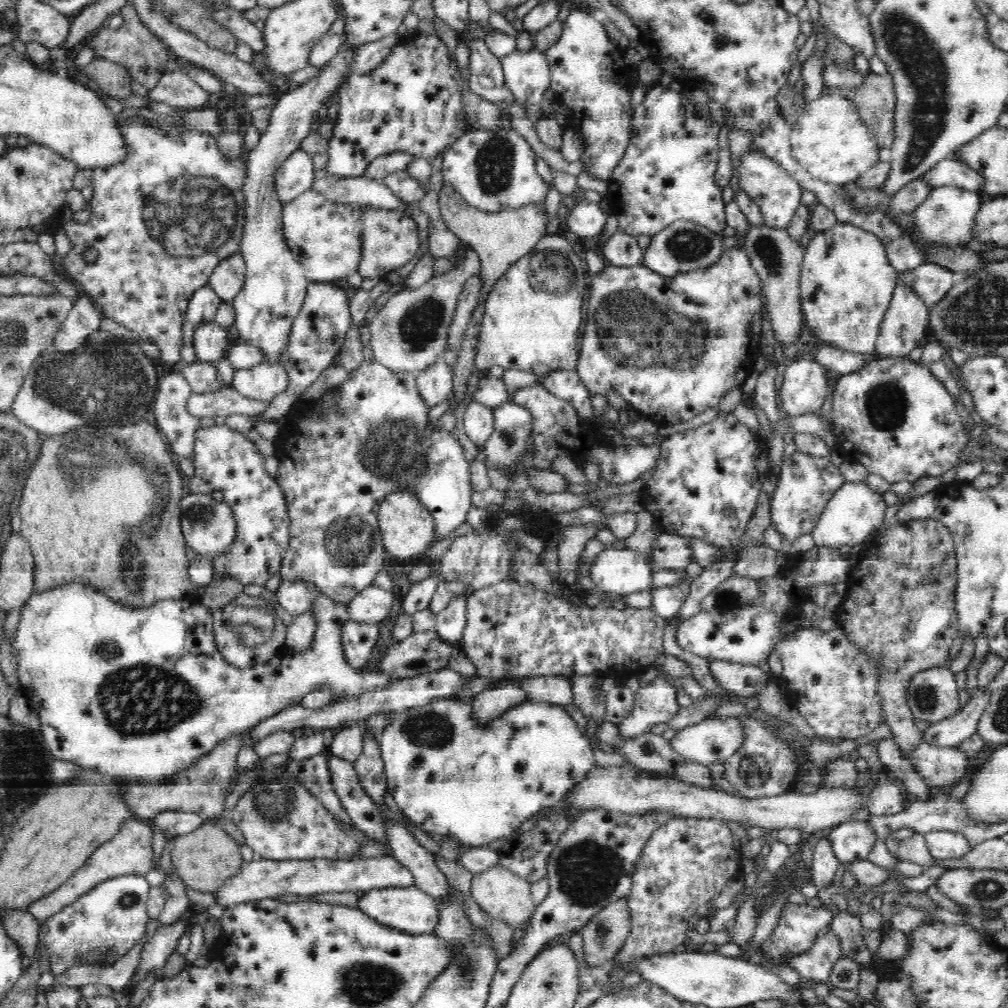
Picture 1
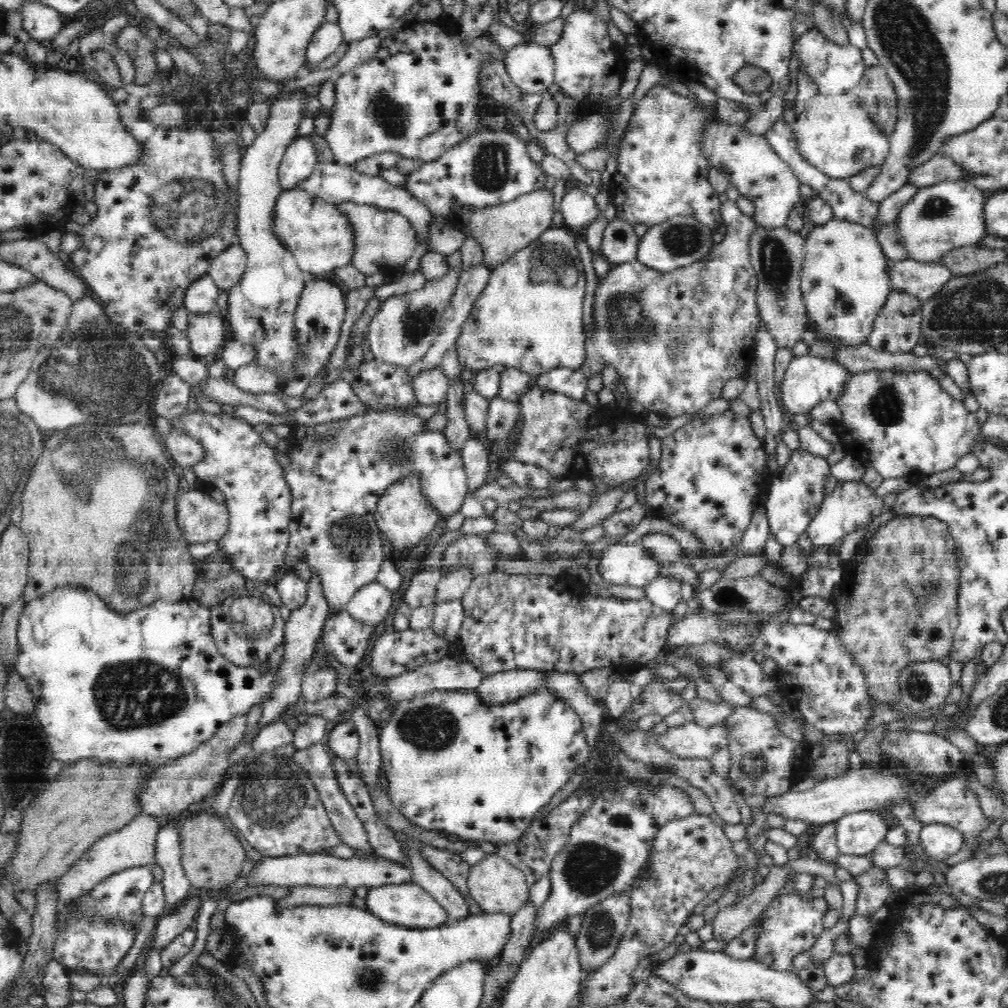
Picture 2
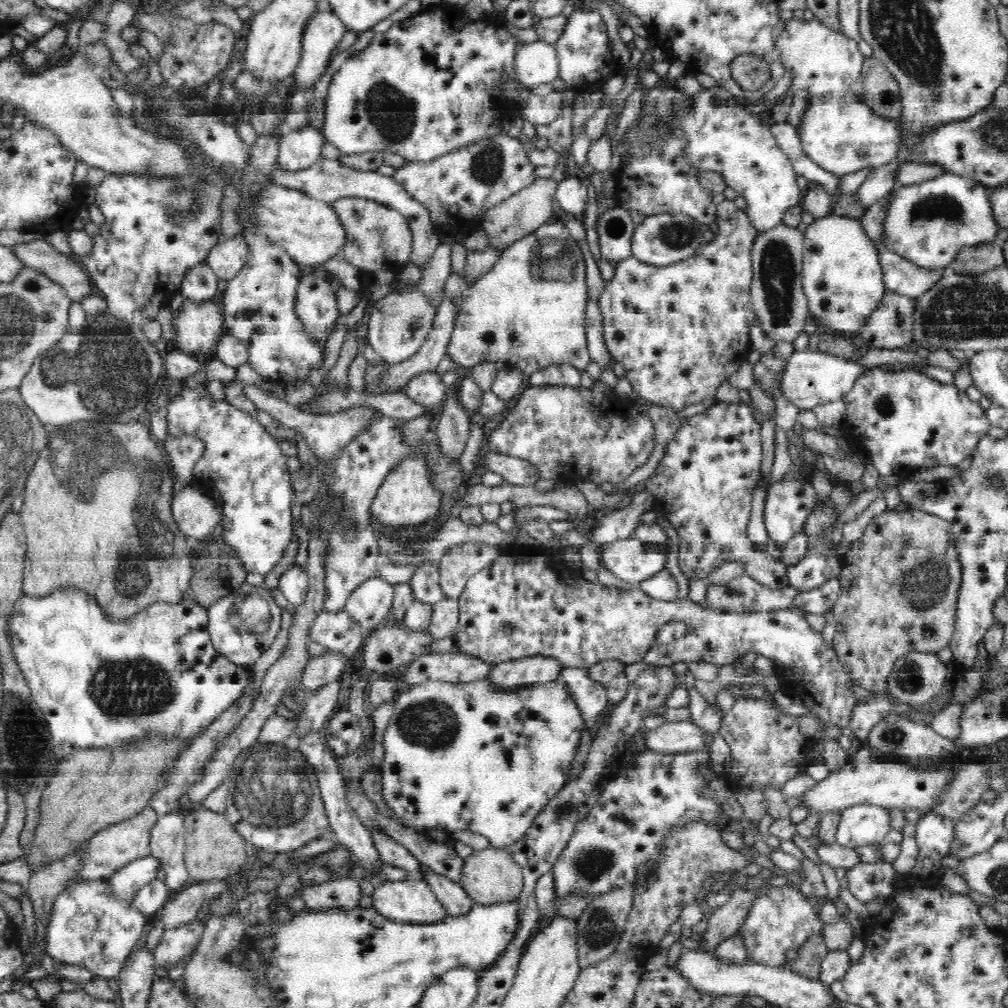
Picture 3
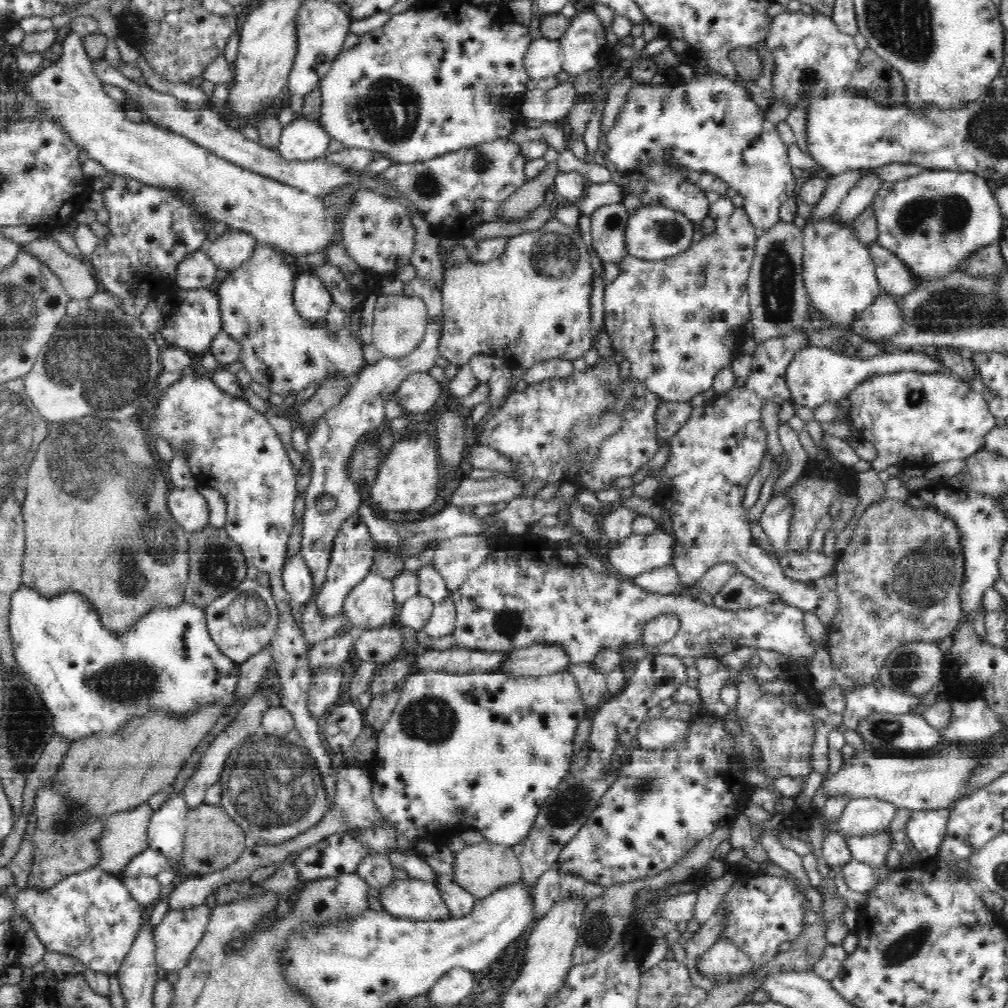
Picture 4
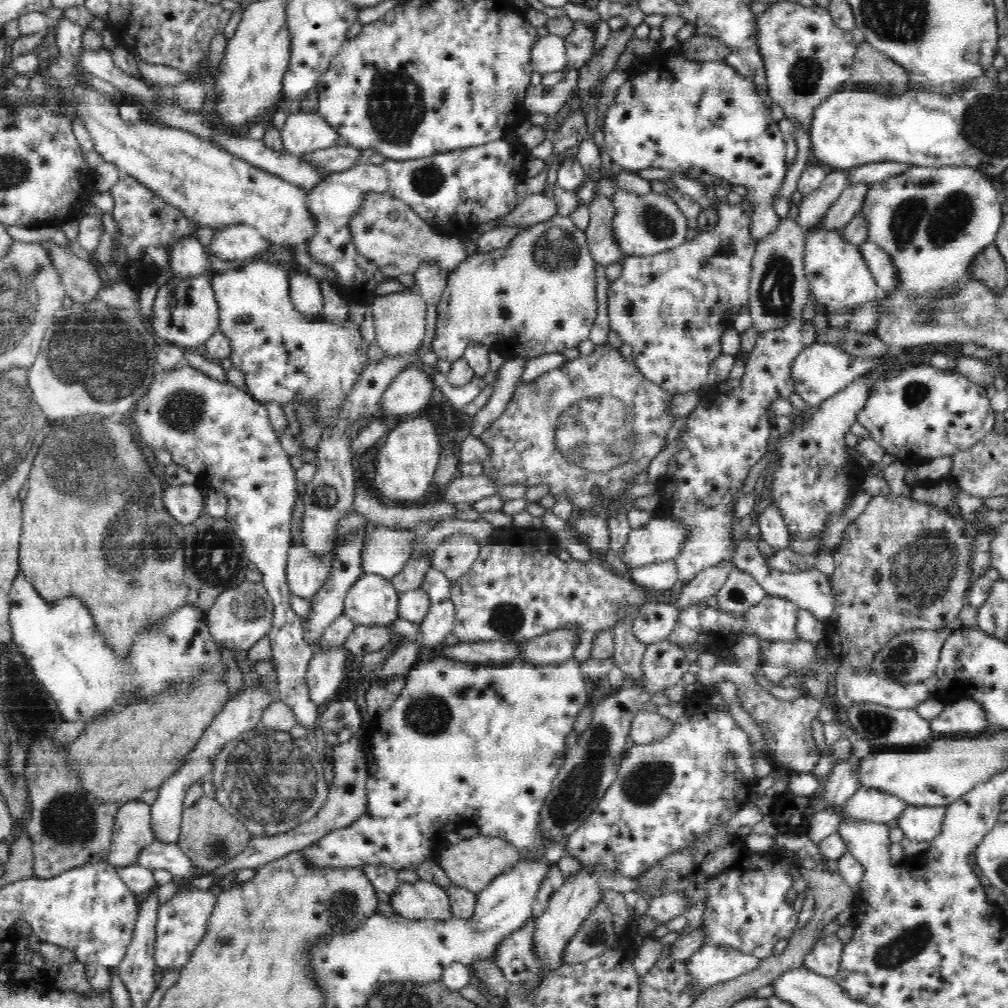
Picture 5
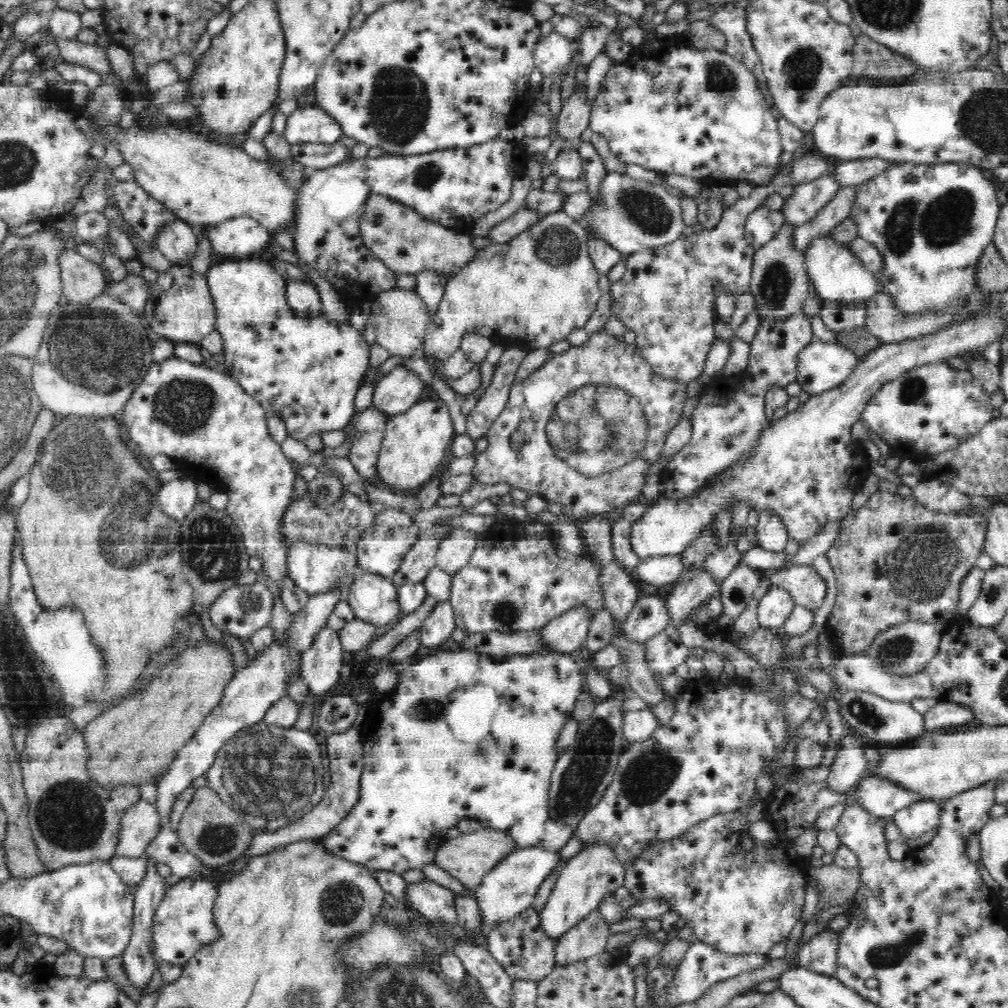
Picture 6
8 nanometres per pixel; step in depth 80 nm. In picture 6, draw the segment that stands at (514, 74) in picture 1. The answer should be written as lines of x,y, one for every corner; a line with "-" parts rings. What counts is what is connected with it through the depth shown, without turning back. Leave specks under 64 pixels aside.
554,31
541,36
534,48
535,68
548,78
556,78
565,72
571,57
570,40

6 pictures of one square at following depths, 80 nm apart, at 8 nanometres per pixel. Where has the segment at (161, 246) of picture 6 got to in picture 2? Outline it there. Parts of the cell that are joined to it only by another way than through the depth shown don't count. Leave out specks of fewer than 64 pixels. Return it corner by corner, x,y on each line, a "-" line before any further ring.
208,273
196,278
192,286
188,286
184,296
184,306
189,314
208,314
216,312
216,301
220,292
216,283

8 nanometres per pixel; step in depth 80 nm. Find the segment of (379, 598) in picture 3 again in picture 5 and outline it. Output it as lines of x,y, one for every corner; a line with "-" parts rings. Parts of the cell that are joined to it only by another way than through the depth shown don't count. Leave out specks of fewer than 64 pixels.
362,574
345,596
344,611
354,626
390,626
399,617
398,605
398,591
391,579

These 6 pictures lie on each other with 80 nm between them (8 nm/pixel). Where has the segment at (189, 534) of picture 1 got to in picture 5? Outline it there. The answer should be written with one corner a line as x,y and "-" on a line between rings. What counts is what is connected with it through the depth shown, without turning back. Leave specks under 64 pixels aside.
199,484
169,486
163,492
163,505
166,510
184,526
194,522
205,510
198,487

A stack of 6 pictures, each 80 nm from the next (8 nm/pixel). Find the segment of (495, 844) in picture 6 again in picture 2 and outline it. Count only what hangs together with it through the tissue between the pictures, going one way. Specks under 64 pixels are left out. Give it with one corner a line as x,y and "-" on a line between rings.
496,852
487,854
484,860
470,866
467,887
468,893
480,905
480,909
489,914
508,914
509,917
515,917
530,912
530,886
526,882
524,873
510,865

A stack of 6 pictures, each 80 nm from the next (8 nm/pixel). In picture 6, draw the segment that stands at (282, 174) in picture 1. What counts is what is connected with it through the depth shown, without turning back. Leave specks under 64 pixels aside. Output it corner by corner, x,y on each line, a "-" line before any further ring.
315,104
297,108
287,117
283,138
290,146
308,143
331,145
342,138
340,125

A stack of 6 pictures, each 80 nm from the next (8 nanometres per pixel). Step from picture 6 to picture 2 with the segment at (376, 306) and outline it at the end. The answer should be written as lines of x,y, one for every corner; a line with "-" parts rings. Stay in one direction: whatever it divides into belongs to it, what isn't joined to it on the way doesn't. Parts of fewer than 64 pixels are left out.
465,237
460,252
463,263
461,268
450,269
443,278
427,282
420,290
392,296
381,302
380,310
372,318
366,336
370,343
370,351
374,353
374,359
407,369
418,365
427,357
432,342
442,331
446,308
452,302
452,294
456,292
463,270
484,261
482,247
472,237

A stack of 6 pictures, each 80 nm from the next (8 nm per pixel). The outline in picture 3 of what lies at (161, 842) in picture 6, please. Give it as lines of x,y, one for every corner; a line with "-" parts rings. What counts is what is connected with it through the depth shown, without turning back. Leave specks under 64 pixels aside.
154,856
132,861
107,878
108,889
115,898
135,906
137,892
140,892
144,885
148,885
156,879
159,867
158,859

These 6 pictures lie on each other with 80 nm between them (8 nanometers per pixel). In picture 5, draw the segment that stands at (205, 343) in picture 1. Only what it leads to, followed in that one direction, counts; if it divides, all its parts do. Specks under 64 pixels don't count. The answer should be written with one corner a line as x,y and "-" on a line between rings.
174,275
159,287
150,316
149,330
160,343
177,345
184,349
203,348
212,333
220,330
218,304
211,278
208,275
198,278
179,278

